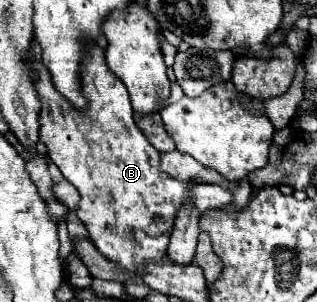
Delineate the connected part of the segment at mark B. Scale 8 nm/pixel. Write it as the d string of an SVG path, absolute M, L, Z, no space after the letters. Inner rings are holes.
M32 41L32 69L36 73L36 89L42 101L40 141L48 147L48 157L62 171L64 179L78 189L80 203L78 203L76 215L86 225L90 241L108 261L116 263L118 271L126 271L132 275L132 279L140 279L152 267L156 267L154 263L158 263L168 251L168 241L172 235L176 215L180 207L186 203L186 199L190 199L200 213L214 207L226 207L232 201L232 195L218 185L184 183L184 181L172 179L160 169L160 153L148 143L148 139L138 129L134 121L134 111L130 105L130 95L124 83L120 83L120 79L116 79L116 75L112 75L112 71L108 69L104 61L104 51L98 45L90 47L88 55L82 61L82 81L84 81L82 87L88 99L88 111L74 109L52 87L50 75L40 61L40 47L34 41Z

